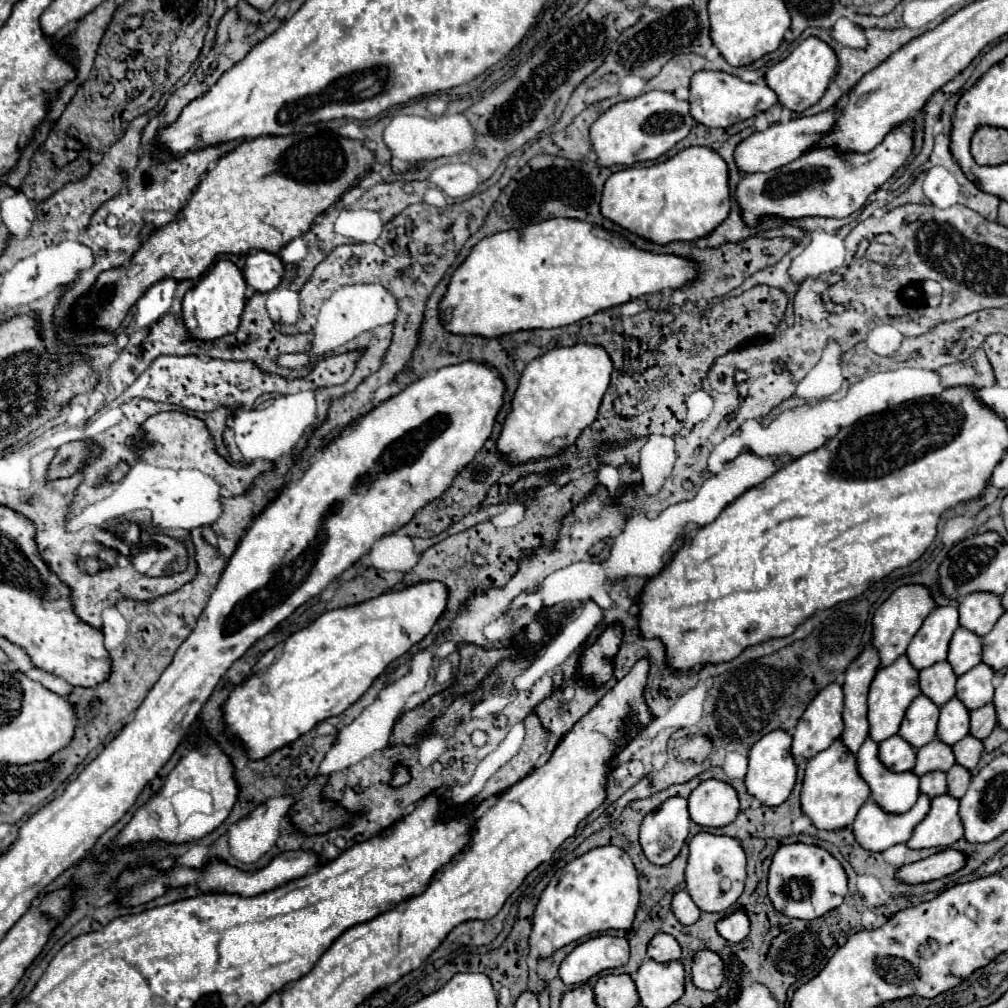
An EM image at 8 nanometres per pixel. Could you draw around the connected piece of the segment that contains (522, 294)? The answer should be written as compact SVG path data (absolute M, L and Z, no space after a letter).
M548 219L526 229L512 229L482 239L454 271L448 293L440 303L440 317L450 333L500 337L520 329L552 329L572 325L598 311L628 303L632 299L682 289L698 279L700 265L680 255L636 249L628 239L604 227L576 219Z

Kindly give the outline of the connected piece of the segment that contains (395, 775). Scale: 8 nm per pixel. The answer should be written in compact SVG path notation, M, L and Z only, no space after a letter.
M396 765L392 771L392 779L390 779L390 787L402 787L404 783L410 781L410 771L404 765Z

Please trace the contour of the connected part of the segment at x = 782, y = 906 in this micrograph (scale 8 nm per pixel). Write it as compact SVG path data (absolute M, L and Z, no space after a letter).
M782 845L772 859L768 873L768 897L776 911L788 915L790 919L812 921L824 913L836 909L846 897L848 881L842 865L824 849L816 845Z

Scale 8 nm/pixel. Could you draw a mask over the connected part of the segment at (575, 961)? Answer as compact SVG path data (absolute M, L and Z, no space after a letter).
M600 935L574 947L560 965L560 979L566 985L586 983L590 977L628 963L628 941Z

